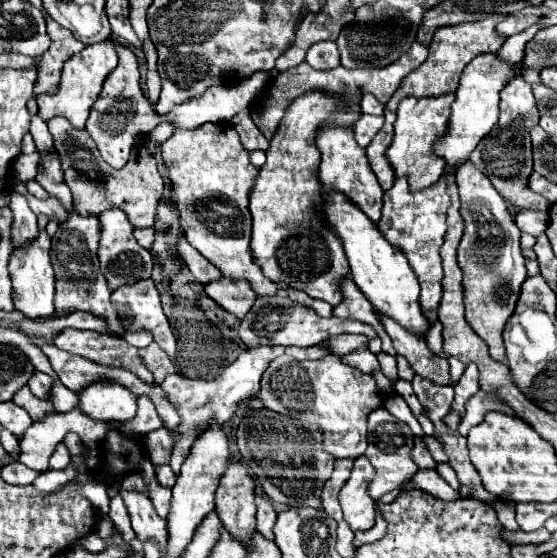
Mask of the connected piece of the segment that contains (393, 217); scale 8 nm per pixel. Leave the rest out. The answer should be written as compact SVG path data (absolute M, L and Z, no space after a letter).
M445 172L437 184L421 192L411 192L407 180L399 178L393 184L393 188L383 194L383 210L381 210L381 220L377 224L383 236L393 246L401 248L413 272L417 274L419 284L421 284L421 298L419 298L421 310L431 326L437 322L437 306L441 300L443 270L441 270L439 248L447 232L447 208L451 204L451 196L447 194L447 178L449 178L449 172Z

